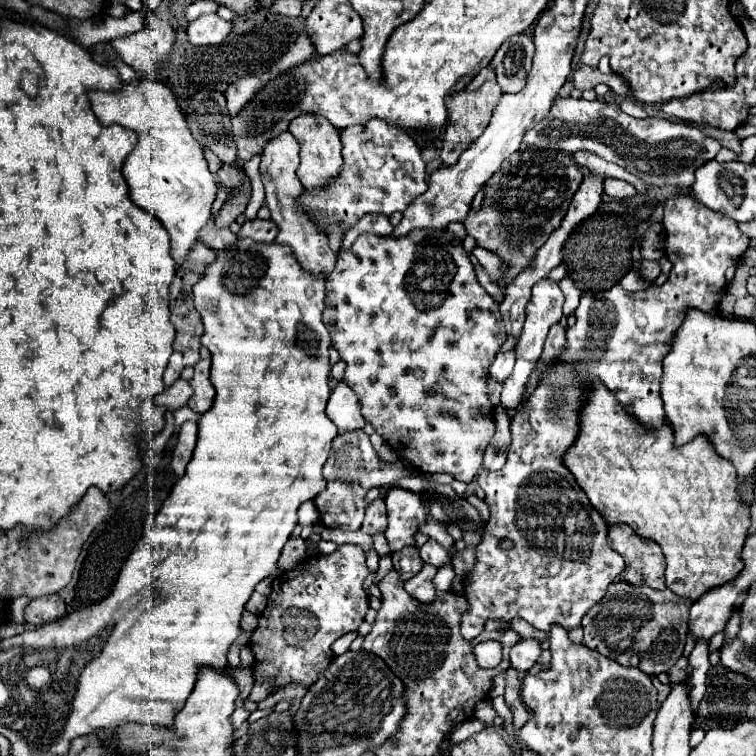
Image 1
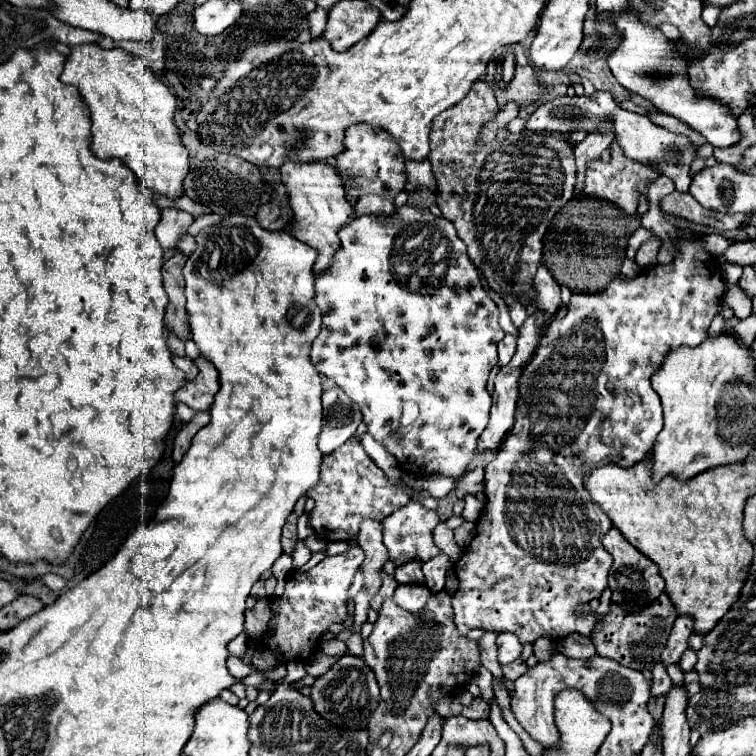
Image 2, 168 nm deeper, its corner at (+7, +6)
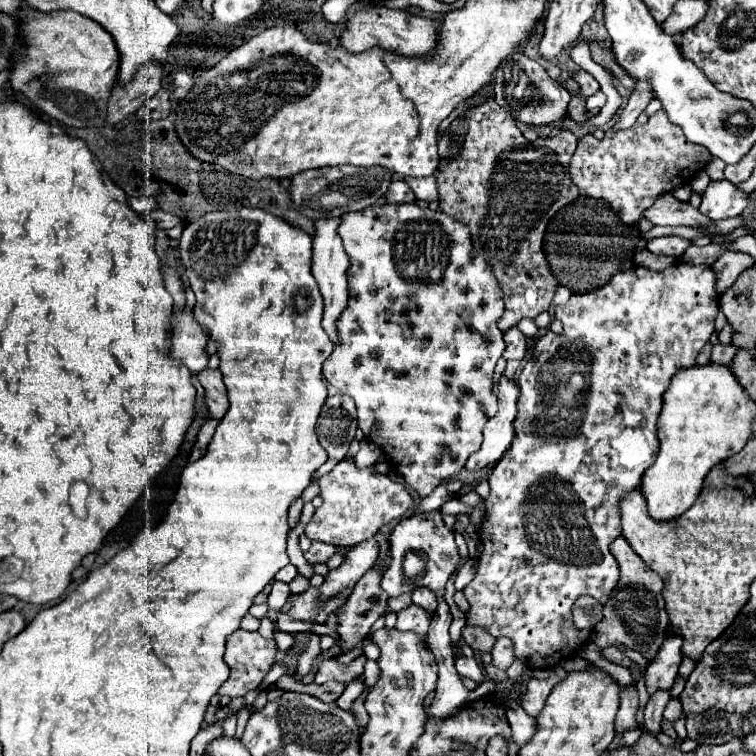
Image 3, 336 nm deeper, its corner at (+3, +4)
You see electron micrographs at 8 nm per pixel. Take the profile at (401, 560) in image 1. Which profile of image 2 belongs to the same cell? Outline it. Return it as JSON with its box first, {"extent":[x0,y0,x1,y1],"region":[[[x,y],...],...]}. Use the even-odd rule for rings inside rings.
{"extent":[394,561,424,583],"region":[[[406,561],[404,565],[398,565],[394,577],[398,583],[424,583],[422,561]]]}

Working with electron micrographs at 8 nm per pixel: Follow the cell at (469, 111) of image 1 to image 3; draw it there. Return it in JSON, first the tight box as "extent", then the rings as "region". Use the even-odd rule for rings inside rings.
{"extent":[438,99,578,331],"region":[[[494,99],[484,101],[466,113],[468,133],[464,137],[460,153],[452,161],[442,161],[438,167],[438,189],[440,189],[440,209],[466,223],[472,233],[476,251],[480,251],[492,265],[496,279],[504,291],[506,309],[498,321],[500,331],[518,325],[524,317],[538,317],[548,311],[552,297],[558,289],[558,281],[552,275],[546,255],[542,253],[542,239],[548,221],[568,203],[578,197],[578,187],[570,179],[568,163],[576,151],[576,137],[570,131],[562,131],[556,137],[546,137],[544,141],[528,143],[516,125],[516,119],[496,105]]]}

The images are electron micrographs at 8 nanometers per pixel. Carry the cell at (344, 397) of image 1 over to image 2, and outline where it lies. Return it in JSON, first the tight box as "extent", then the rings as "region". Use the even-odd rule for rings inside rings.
{"extent":[318,387,362,453],"region":[[[332,387],[322,395],[324,407],[324,429],[320,433],[318,449],[322,453],[332,453],[346,439],[350,439],[358,425],[362,423],[360,409],[352,407],[352,401],[340,387]]]}

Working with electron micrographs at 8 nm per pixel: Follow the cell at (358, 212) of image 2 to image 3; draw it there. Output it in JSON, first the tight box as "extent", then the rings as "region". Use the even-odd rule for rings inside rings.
{"extent":[386,181,414,203],"region":[[[394,181],[386,193],[388,203],[412,203],[414,199],[414,191],[404,181]]]}

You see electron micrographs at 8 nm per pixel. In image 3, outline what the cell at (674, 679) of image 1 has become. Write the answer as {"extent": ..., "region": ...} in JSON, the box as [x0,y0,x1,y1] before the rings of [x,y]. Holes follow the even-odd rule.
{"extent":[642,691,670,735],"region":[[[656,691],[650,697],[650,701],[648,701],[646,709],[644,709],[644,723],[642,723],[644,731],[648,731],[652,735],[658,735],[660,733],[662,713],[664,713],[664,707],[668,705],[668,701],[670,701],[668,691]]]}

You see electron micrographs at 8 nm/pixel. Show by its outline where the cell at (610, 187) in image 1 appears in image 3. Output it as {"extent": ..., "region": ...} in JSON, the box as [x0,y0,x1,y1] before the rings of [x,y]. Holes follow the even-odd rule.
{"extent":[570,111,710,225],"region":[[[658,111],[646,125],[628,129],[612,125],[600,141],[594,135],[584,135],[570,161],[570,177],[580,189],[580,195],[606,201],[620,221],[630,225],[642,217],[642,211],[648,209],[658,195],[690,183],[710,157],[708,149],[688,143],[680,127],[670,123],[668,117]]]}

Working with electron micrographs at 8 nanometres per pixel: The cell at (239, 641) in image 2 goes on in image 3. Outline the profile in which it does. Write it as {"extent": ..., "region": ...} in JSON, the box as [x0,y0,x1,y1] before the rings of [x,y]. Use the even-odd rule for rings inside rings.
{"extent":[218,629,278,699],"region":[[[244,629],[234,631],[226,639],[226,655],[224,655],[226,663],[230,667],[230,677],[224,683],[224,687],[220,687],[218,695],[228,695],[230,699],[234,699],[234,697],[242,697],[248,691],[256,689],[262,683],[262,679],[266,677],[266,673],[272,669],[276,651],[278,651],[278,647],[276,647],[274,639],[264,639],[260,633],[250,633]]]}

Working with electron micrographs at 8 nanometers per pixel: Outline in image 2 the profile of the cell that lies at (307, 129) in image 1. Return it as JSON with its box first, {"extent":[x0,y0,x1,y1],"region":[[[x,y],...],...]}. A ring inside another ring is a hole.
{"extent":[280,161,352,273],"region":[[[284,161],[280,167],[282,181],[288,185],[290,205],[296,215],[294,221],[294,235],[302,243],[310,243],[318,251],[318,259],[314,263],[314,273],[322,273],[330,267],[332,255],[336,253],[340,239],[338,231],[352,221],[352,205],[346,199],[346,191],[342,187],[340,175],[334,165],[328,161],[310,161],[310,163],[298,163],[298,161]]]}

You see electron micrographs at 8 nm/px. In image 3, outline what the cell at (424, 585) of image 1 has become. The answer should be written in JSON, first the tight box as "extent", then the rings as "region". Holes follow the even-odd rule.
{"extent":[396,605,430,639],"region":[[[410,605],[398,613],[396,629],[400,629],[400,631],[414,631],[416,635],[420,635],[420,639],[426,639],[428,625],[430,625],[428,611],[424,611],[422,607]]]}

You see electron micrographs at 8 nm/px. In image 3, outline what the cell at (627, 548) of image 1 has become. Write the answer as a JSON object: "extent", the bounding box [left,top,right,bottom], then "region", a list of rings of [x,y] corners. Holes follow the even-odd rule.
{"extent":[592,537,668,663],"region":[[[618,537],[610,545],[610,553],[618,561],[620,567],[620,581],[612,589],[608,603],[604,605],[604,619],[592,629],[592,641],[604,647],[626,647],[638,651],[648,663],[654,661],[656,653],[660,651],[662,643],[668,637],[668,615],[664,609],[662,599],[662,579],[652,569],[644,565],[644,561],[632,551],[624,537]]]}

